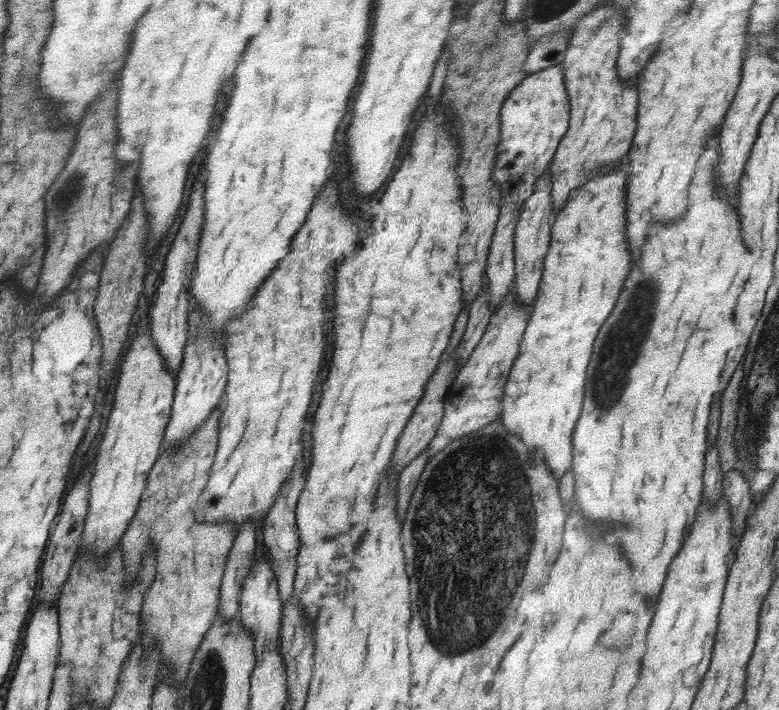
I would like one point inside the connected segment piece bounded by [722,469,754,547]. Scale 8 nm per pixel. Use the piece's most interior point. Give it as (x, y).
(736, 488)

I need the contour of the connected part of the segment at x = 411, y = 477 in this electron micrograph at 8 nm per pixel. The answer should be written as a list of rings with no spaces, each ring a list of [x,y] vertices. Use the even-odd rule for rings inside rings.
[[[428,447],[424,449],[416,458],[414,461],[411,462],[410,465],[408,465],[402,472],[400,472],[400,476],[398,476],[398,484],[397,484],[397,512],[402,516],[402,522],[403,517],[406,514],[412,493],[414,492],[414,489],[416,488],[417,482],[419,481],[419,478],[421,477],[421,474],[423,473],[423,470],[425,469],[425,464],[427,463],[427,460],[429,460],[429,452]]]

